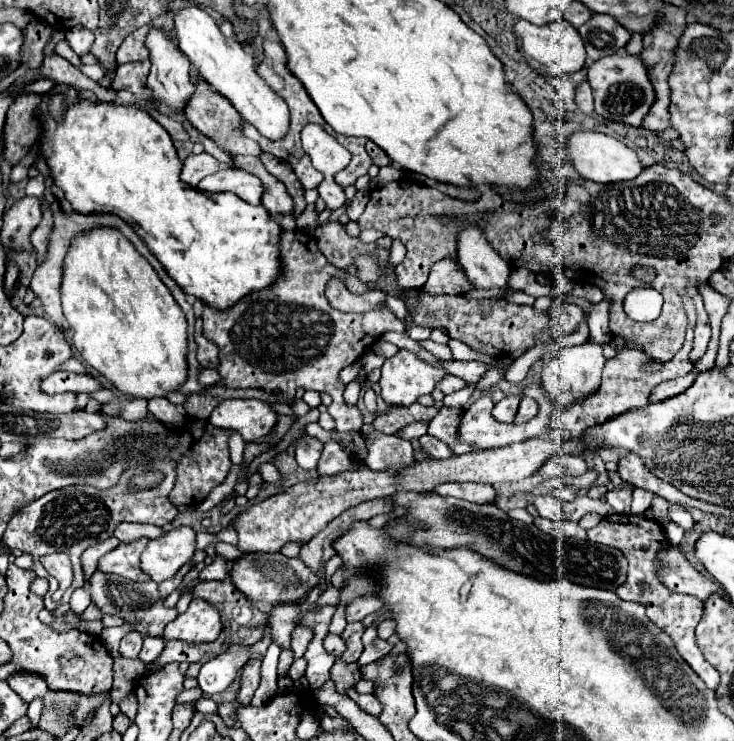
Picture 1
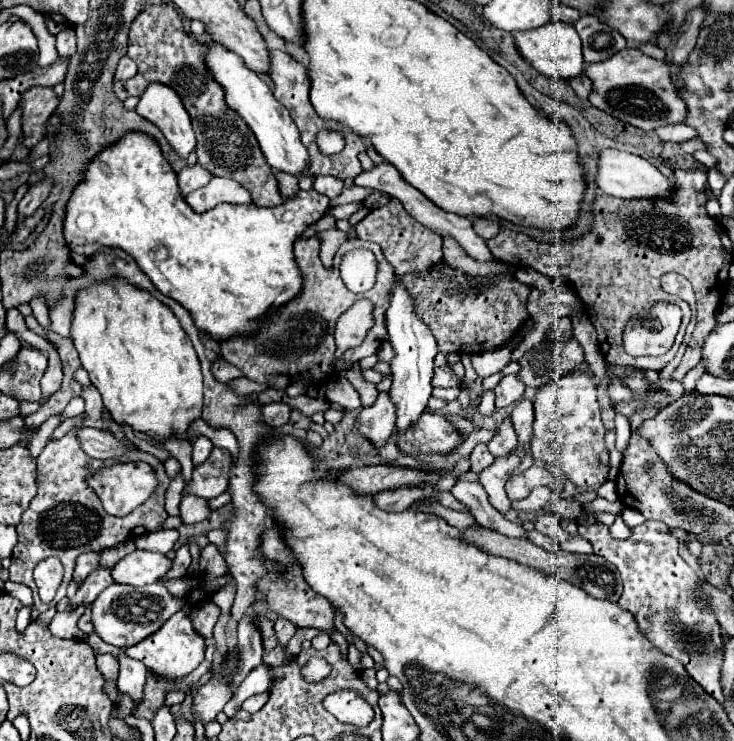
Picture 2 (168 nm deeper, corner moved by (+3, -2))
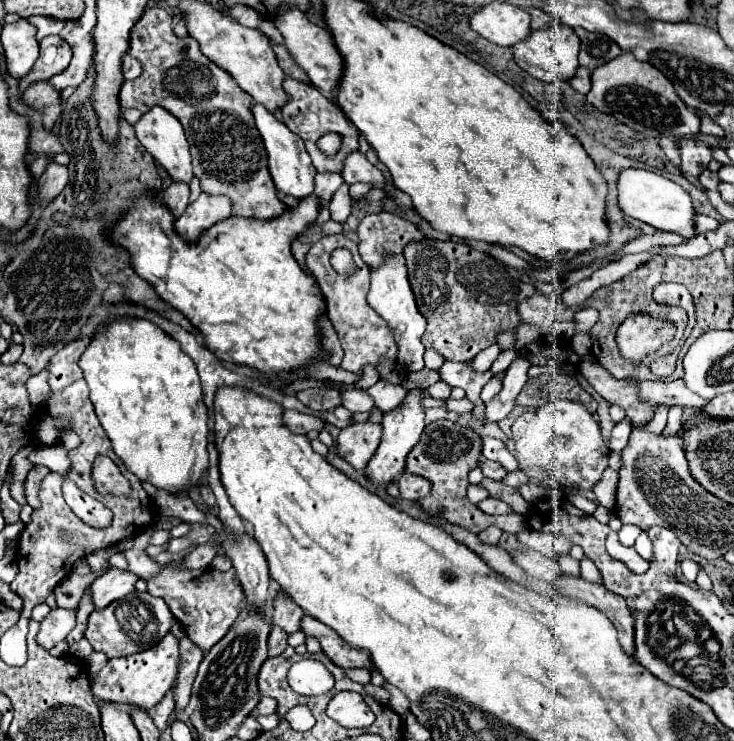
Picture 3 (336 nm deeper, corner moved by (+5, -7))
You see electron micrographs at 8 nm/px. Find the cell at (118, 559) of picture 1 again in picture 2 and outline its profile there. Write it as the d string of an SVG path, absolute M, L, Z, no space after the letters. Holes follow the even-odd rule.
M97 568L81 582L75 596L69 598L69 608L77 608L81 604L91 604L109 584L111 584L111 570L109 568Z

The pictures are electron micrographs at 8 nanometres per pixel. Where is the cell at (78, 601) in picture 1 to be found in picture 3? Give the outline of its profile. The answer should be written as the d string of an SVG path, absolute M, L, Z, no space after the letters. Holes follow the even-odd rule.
M71 573L67 575L57 587L55 587L55 597L57 597L57 605L59 607L77 607L79 599L85 591L85 587L95 579L95 575L77 575Z

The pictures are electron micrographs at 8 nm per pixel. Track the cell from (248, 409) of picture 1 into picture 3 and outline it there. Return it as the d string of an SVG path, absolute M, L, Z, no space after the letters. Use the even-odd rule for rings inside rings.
M283 411L283 423L289 431L293 433L309 433L311 429L317 429L321 431L325 427L325 423L319 419L319 417L313 417L313 415L303 415L299 411Z

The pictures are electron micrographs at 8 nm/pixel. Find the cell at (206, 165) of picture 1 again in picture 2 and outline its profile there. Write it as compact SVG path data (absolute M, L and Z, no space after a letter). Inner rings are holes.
M193 166L193 168L183 168L179 174L177 174L177 180L179 180L179 190L183 196L187 196L189 192L197 190L197 188L203 188L213 176L203 168L203 166Z

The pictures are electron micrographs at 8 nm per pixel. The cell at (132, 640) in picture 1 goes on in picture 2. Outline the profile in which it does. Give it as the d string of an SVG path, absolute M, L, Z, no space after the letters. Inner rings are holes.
M121 650L121 656L119 656L119 664L121 664L121 670L119 670L117 686L123 694L127 694L135 702L135 708L131 712L131 714L135 714L137 706L143 702L143 688L145 688L145 680L147 680L147 668L143 668L143 664L139 664L137 660L131 660L131 658L123 656L123 650Z

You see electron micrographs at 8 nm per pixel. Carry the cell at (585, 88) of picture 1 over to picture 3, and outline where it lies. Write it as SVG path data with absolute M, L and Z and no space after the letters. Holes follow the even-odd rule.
M579 67L577 73L575 73L575 77L569 83L571 83L571 87L575 91L579 91L581 95L587 95L589 89L591 89L591 71L585 69L585 67Z

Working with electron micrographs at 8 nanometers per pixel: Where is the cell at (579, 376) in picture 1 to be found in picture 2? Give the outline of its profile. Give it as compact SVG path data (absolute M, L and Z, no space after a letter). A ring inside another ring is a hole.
M575 370L561 380L537 390L535 396L535 424L531 454L541 460L549 470L565 476L579 488L601 486L609 472L609 452L605 448L605 428L601 422L597 388L593 376L583 370Z

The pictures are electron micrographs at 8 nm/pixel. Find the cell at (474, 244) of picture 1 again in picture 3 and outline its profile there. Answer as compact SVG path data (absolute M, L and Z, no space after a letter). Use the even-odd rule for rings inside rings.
M355 151L345 159L345 169L343 169L343 179L347 179L347 185L353 183L369 183L373 187L381 187L385 189L387 185L387 175L377 169L375 165L371 165L363 153Z

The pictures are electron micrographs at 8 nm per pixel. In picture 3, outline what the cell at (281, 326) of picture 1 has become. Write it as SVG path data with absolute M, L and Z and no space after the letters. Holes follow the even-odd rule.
M341 233L323 237L321 241L317 241L309 249L307 267L313 273L319 289L321 289L327 305L329 305L329 319L331 319L331 323L333 323L339 339L341 339L341 347L345 351L341 367L347 369L347 371L353 371L353 373L363 373L363 365L367 365L367 363L375 365L381 357L395 359L397 343L393 341L393 335L391 335L389 327L385 325L385 321L375 313L375 309L365 299L365 295L369 291L371 269L361 261L361 255L357 251L357 243L351 241L351 239L345 239ZM337 247L353 247L353 259L357 263L357 273L353 277L341 277L331 269L329 257Z

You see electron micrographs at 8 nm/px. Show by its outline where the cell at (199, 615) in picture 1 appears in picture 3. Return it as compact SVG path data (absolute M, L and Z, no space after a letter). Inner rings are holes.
M167 633L157 645L153 645L153 649L135 653L133 657L109 659L109 663L97 675L91 675L91 689L97 699L135 703L141 709L151 709L175 685L179 663L179 641L173 637L173 633Z

